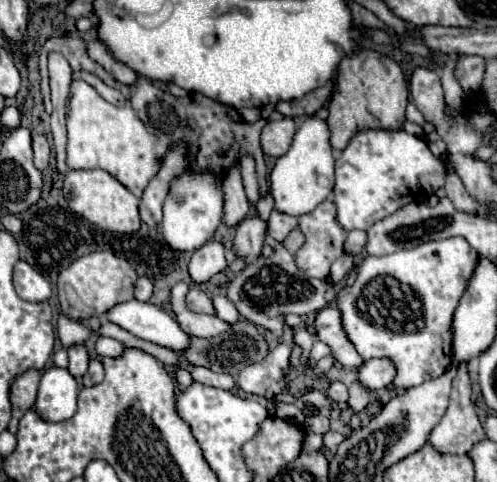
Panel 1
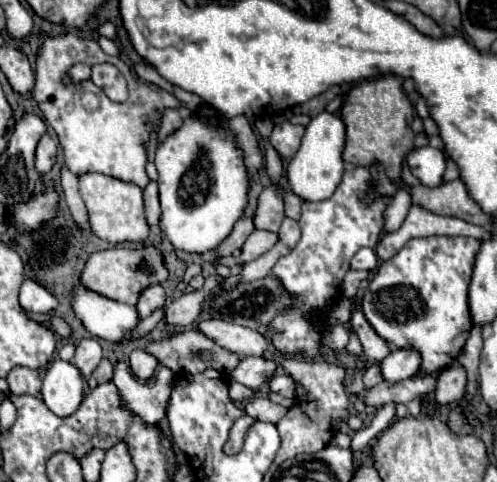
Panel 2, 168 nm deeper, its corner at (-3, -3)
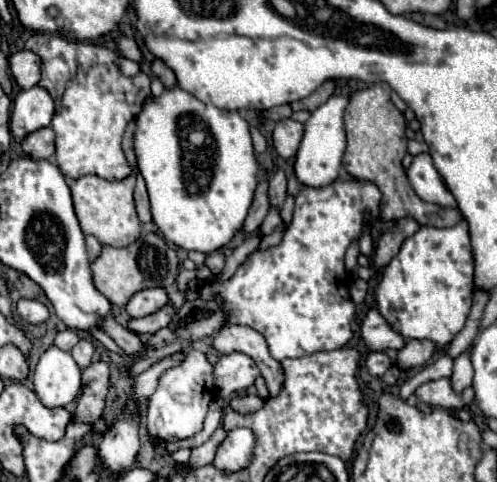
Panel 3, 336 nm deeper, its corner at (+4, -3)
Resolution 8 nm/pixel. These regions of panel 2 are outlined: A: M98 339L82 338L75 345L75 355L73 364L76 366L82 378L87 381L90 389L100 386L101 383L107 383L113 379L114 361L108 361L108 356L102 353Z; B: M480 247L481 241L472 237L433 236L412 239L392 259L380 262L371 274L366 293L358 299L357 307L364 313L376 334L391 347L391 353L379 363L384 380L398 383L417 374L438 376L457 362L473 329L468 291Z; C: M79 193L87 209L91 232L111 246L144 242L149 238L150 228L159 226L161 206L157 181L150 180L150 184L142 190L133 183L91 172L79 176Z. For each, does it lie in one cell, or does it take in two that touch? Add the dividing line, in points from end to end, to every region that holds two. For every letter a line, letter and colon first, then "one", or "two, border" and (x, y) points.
A: two, border (104, 355), (91, 375), (85, 380)
B: two, border (391, 350), (393, 348), (412, 348), (415, 350), (420, 358), (419, 373)
C: two, border (143, 190), (144, 218), (150, 227)

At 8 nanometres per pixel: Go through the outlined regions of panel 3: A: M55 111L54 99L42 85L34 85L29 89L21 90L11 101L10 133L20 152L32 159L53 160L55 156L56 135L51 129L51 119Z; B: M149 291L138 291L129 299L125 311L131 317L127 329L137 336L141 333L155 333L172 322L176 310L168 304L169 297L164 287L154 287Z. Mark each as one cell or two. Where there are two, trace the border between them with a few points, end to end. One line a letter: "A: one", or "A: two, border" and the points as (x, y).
A: two, border (50, 126), (43, 126), (29, 132), (18, 144)
B: two, border (168, 304), (164, 304), (154, 312), (144, 316), (131, 318)

